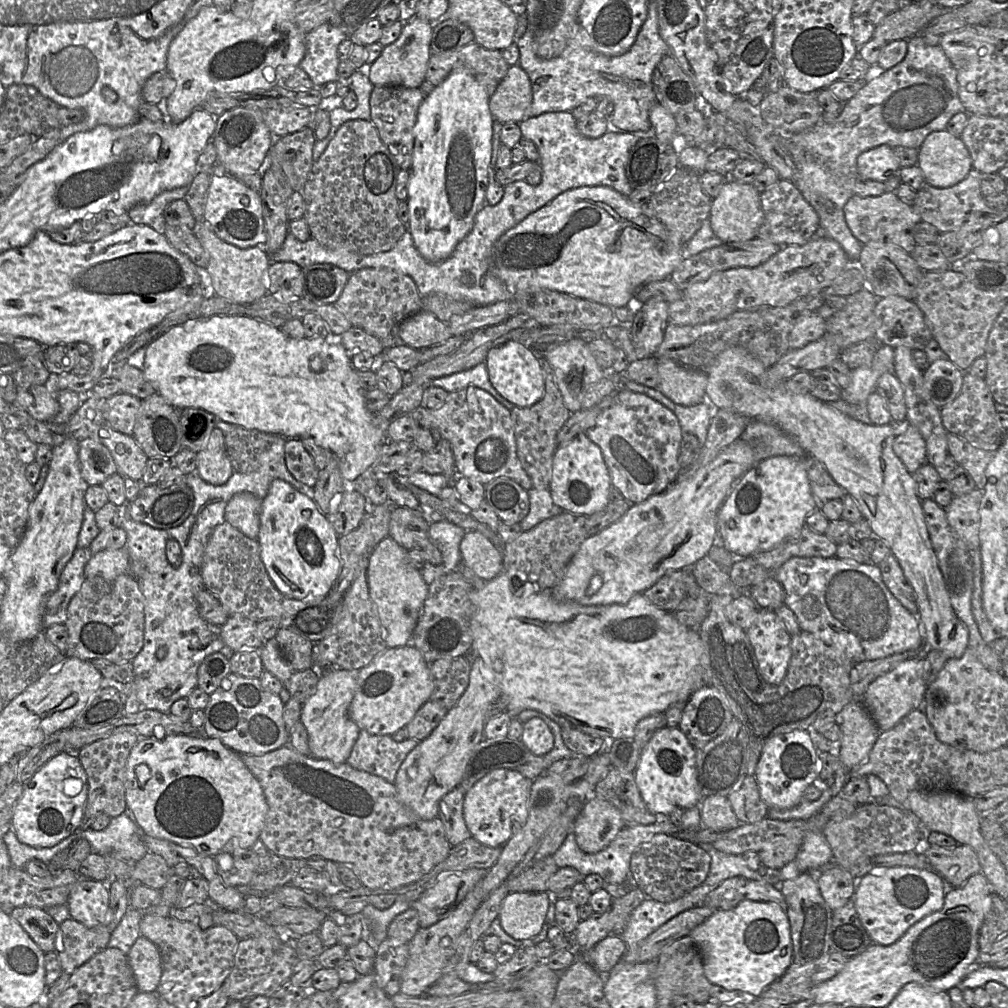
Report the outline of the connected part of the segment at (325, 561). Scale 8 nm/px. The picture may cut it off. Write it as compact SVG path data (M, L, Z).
M275 479L262 499L257 542L265 569L284 595L302 601L321 601L332 589L341 568L339 536L313 499L287 482Z

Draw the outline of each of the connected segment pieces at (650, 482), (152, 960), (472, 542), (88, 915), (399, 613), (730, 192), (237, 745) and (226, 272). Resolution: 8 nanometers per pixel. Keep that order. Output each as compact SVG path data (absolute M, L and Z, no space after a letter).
M618 389L613 394L613 405L598 416L596 424L586 435L602 450L612 485L617 487L631 504L643 502L652 495L664 492L674 484L682 470L679 452L683 432L679 421L672 411L644 394Z
M140 935L127 956L139 992L156 992L162 974L158 947Z
M466 531L459 550L461 562L485 581L495 578L503 571L500 548L480 531Z
M80 879L71 889L66 905L70 918L87 928L105 926L111 921L108 884Z
M389 536L381 540L369 557L367 582L387 648L410 644L428 594L428 585L420 571L409 563L407 550Z
M727 175L729 179L722 186L719 194L712 199L709 221L715 235L723 243L743 242L756 238L764 220L760 205L760 194L751 183L740 183Z
M230 672L209 696L204 709L203 734L215 737L239 754L263 755L289 745L290 733L283 721L284 703L279 695L264 689L259 678L248 678Z
M202 220L195 221L192 233L208 255L206 272L215 294L237 304L250 304L268 294L269 255L260 247L237 248L220 240Z

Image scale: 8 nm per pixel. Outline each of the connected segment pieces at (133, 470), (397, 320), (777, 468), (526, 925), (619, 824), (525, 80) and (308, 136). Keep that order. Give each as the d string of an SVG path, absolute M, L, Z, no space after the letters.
M107 424L99 429L97 440L110 451L118 474L124 478L142 480L149 458L135 441L133 435L125 435Z
M363 268L350 274L338 300L333 304L352 324L380 341L395 333L396 327L421 310L422 297L414 280L384 268Z
M774 456L757 463L734 485L718 513L718 536L724 547L736 557L751 557L768 551L796 535L806 526L807 516L819 507L812 494L806 470L799 459Z
M548 892L509 893L499 913L504 931L516 940L537 936L546 922L551 896Z
M595 796L583 806L575 820L573 833L580 849L594 854L605 849L625 825L619 809Z
M515 64L489 98L489 107L494 120L499 122L520 123L527 119L532 104L531 81L526 71Z
M308 127L281 138L275 138L269 152L269 165L279 164L294 192L301 192L313 160L313 148L316 143L315 134Z

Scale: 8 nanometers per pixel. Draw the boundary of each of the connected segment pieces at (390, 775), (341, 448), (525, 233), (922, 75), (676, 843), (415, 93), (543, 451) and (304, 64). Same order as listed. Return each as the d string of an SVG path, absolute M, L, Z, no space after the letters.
M360 730L346 763L394 784L402 763L419 742L411 738L397 742L390 735L373 735Z
M218 316L195 318L173 326L158 338L151 341L143 357L142 371L145 378L154 385L169 404L177 410L185 408L200 408L213 414L218 421L224 421L249 430L258 430L281 436L285 439L312 439L318 446L328 449L338 460L339 469L344 482L353 482L378 459L382 445L387 441L386 425L375 413L371 413L365 404L364 390L351 363L351 354L336 339L332 338L301 338L295 339L285 335L263 321L244 316Z
M584 186L565 191L505 232L493 247L491 267L513 292L548 289L618 308L627 306L641 285L669 278L684 260L683 249L678 236L653 215L648 205L635 204L607 186Z
M920 33L907 41L908 48L904 59L891 69L874 70L858 93L844 103L841 114L834 122L820 122L813 128L796 134L776 132L780 148L791 156L795 164L796 170L792 182L818 214L820 227L825 230L826 236L842 246L851 263L857 263L863 244L857 240L848 227L844 206L855 195L849 189L849 185L850 179L857 176L859 155L880 145L919 149L930 133L945 130L949 120L955 114L965 112L958 95L957 72L941 46L926 44Z
M657 834L650 840L640 844L631 856L629 887L638 887L646 895L660 902L677 900L702 884L710 870L711 857L698 845L681 840L676 836Z
M403 86L374 87L370 96L371 122L378 130L382 142L393 155L402 170L409 170L413 161L414 134L419 106L424 94L420 88Z
M542 359L541 368L545 380L543 397L530 407L517 407L511 411L517 445L517 455L523 469L532 480L534 488L549 488L554 452L557 449L557 434L571 416L555 381L547 359Z
M330 23L321 24L305 36L306 52L299 67L311 78L317 88L328 82L339 82L337 68L338 46L349 36Z

